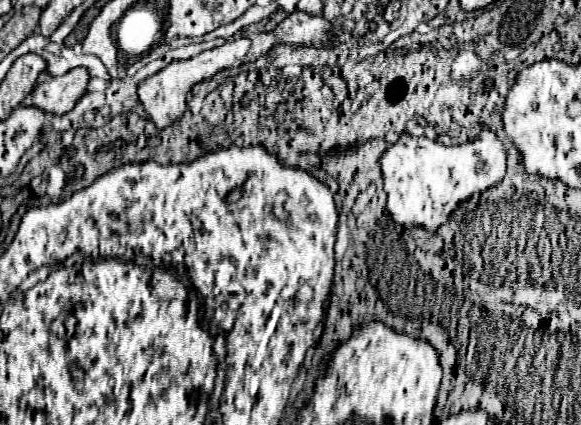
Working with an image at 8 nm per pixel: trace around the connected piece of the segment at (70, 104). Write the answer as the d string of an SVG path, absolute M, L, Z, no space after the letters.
M75 68L63 76L55 76L33 90L33 106L49 114L67 114L75 108L89 84L89 70Z

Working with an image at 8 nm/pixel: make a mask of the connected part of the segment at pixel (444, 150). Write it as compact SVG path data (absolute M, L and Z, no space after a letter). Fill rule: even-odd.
M483 126L479 138L461 146L443 146L425 136L417 138L417 136L401 134L399 140L383 154L381 170L385 178L387 210L393 221L407 228L423 226L425 230L435 232L439 226L449 222L449 216L459 208L459 204L467 202L473 194L487 190L505 176L505 146L487 126Z

